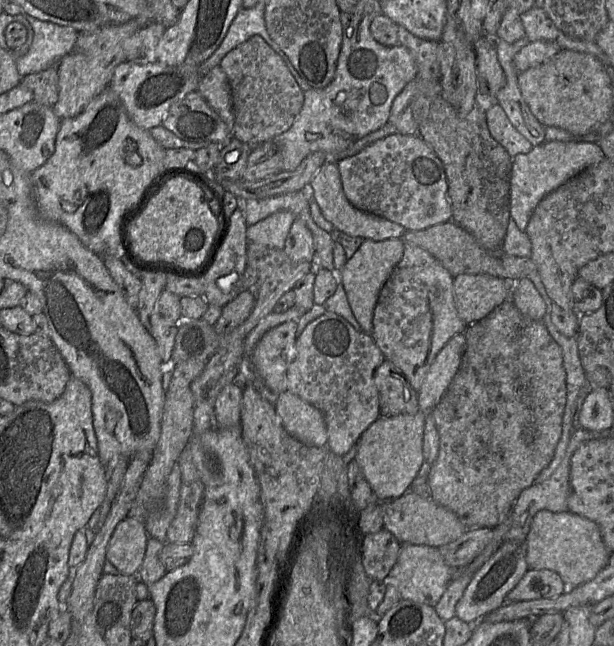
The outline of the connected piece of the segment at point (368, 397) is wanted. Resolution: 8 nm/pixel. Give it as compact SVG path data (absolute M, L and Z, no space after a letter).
M326 312L311 321L296 338L295 353L287 370L287 390L317 408L326 423L328 441L326 448L337 456L345 456L360 436L381 415L379 394L374 383L374 372L385 358L371 335L356 330L341 316Z

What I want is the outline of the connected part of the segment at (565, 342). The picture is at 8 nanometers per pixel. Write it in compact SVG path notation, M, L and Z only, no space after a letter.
M545 310L543 324L559 345L562 352L567 398L562 418L562 432L551 462L537 475L535 483L547 480L563 460L573 432L580 427L579 412L584 399L590 392L586 374L581 365L575 337L563 335L552 323L550 312Z

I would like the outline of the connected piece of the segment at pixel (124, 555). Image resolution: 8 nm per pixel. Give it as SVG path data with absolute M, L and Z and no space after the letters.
M127 516L117 524L109 540L106 560L121 574L137 575L145 558L148 538L145 524Z

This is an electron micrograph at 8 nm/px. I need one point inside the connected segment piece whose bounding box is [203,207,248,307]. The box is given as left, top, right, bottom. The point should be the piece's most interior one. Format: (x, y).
(222, 283)

